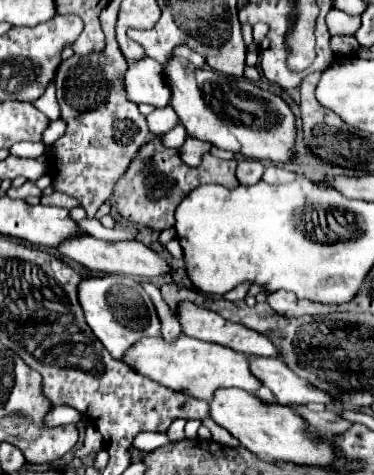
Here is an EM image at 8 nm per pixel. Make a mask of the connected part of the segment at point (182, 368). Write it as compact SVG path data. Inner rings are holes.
M180 336L178 342L168 344L164 338L142 338L140 342L136 342L136 346L132 350L128 350L124 362L152 378L154 382L168 386L176 392L184 392L188 396L194 396L198 400L212 400L212 394L218 388L242 388L250 394L256 394L256 390L262 386L262 382L250 372L250 364L248 358L236 350L228 350L226 346L220 344L212 344L212 342L200 342L196 338L190 336Z

